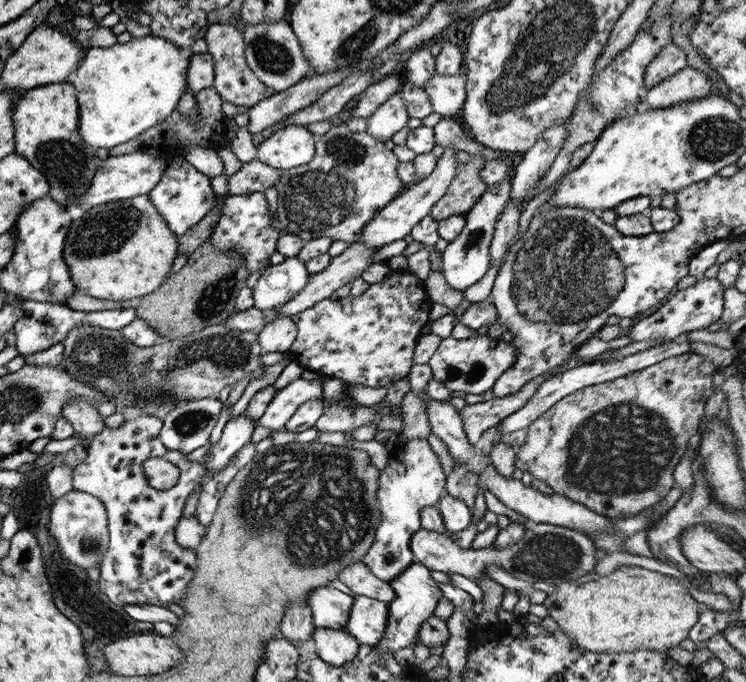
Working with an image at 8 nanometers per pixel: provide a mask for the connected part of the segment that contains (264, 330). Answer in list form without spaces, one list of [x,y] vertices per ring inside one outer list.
[[[278,315],[257,330],[262,353],[288,352],[297,335],[293,317]]]

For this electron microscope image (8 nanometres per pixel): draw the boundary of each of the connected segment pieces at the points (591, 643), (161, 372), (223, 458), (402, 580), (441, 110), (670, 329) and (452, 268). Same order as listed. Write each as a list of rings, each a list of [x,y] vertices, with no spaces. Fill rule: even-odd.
[[[635,565],[618,566],[607,576],[581,584],[566,581],[555,585],[556,590],[550,592],[543,602],[543,606],[548,609],[548,616],[558,624],[564,636],[570,636],[572,644],[598,654],[622,654],[638,650],[668,654],[670,648],[680,646],[688,638],[690,630],[698,622],[701,610],[682,579]]]
[[[89,324],[78,325],[77,327],[71,328],[68,331],[66,338],[63,340],[63,366],[74,378],[76,378],[77,381],[85,382],[86,384],[99,388],[98,392],[102,393],[105,400],[108,402],[114,402],[116,406],[124,406],[124,408],[137,407],[138,404],[144,406],[144,404],[150,404],[151,402],[166,402],[166,400],[170,400],[173,405],[178,405],[179,403],[192,402],[192,400],[202,400],[211,396],[213,398],[218,398],[218,394],[221,392],[220,390],[227,390],[227,388],[229,388],[227,386],[231,386],[230,390],[232,390],[236,386],[236,382],[241,378],[244,378],[244,376],[248,378],[248,383],[250,383],[252,380],[262,375],[265,369],[262,370],[262,368],[258,366],[258,362],[248,364],[248,336],[250,336],[250,332],[242,332],[237,328],[229,327],[226,324],[217,324],[211,327],[206,327],[199,332],[189,334],[185,338],[163,340],[163,342],[158,342],[158,344],[149,347],[139,347],[133,342],[130,342],[119,330],[107,329]]]
[[[246,413],[232,417],[225,425],[219,441],[210,449],[210,453],[204,456],[204,466],[206,470],[216,468],[222,471],[224,465],[239,450],[251,442],[252,432],[258,422],[248,418]]]
[[[414,561],[400,576],[389,582],[394,589],[395,600],[389,604],[386,634],[374,648],[381,652],[398,652],[413,645],[421,625],[432,617],[438,602],[443,598],[442,590],[430,575],[431,570],[421,562]]]
[[[434,73],[434,76],[423,84],[423,89],[430,97],[433,112],[442,117],[454,117],[463,108],[465,103],[466,77],[458,75],[441,75]]]
[[[700,278],[692,287],[673,292],[658,308],[637,318],[630,330],[623,335],[630,337],[632,342],[638,342],[639,340],[662,340],[668,342],[693,330],[706,328],[722,316],[725,301],[723,297],[724,289],[723,284],[717,278]]]
[[[511,178],[488,185],[478,204],[474,205],[465,216],[465,225],[461,233],[449,243],[442,254],[442,273],[446,282],[456,290],[464,292],[472,284],[476,284],[490,268],[490,246],[494,234],[494,225],[511,194]]]

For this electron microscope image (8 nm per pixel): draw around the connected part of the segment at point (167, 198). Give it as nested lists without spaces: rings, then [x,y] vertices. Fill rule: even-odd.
[[[183,154],[170,159],[168,168],[163,173],[162,180],[150,190],[148,196],[152,205],[169,225],[169,229],[179,237],[186,234],[190,228],[215,209],[218,196],[212,189],[212,179],[202,175],[192,164],[186,162]]]

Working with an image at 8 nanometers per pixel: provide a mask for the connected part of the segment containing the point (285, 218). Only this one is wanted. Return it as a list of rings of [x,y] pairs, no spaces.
[[[346,125],[332,127],[316,142],[316,154],[311,162],[295,168],[278,170],[278,230],[285,234],[295,234],[304,241],[325,236],[334,241],[360,241],[366,225],[405,191],[407,185],[400,181],[396,171],[399,164],[393,150],[388,150],[384,143],[367,132],[350,132]]]

